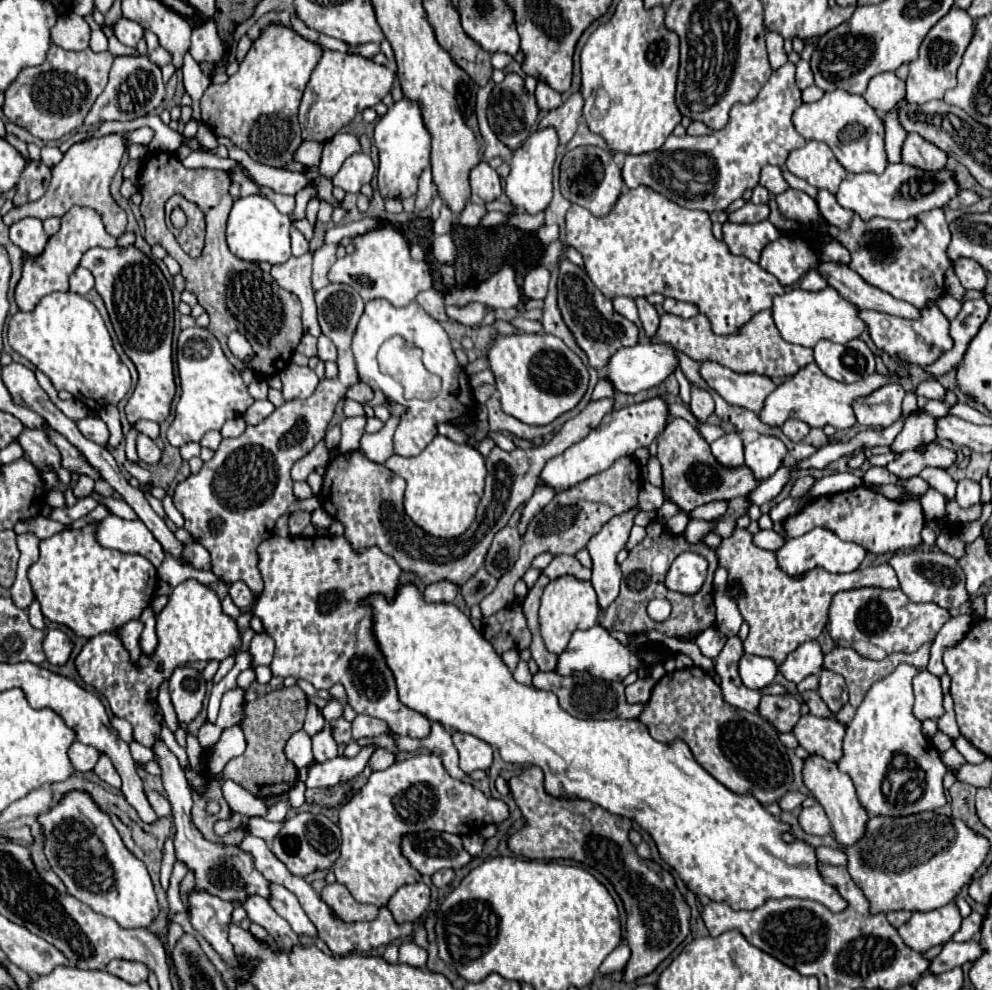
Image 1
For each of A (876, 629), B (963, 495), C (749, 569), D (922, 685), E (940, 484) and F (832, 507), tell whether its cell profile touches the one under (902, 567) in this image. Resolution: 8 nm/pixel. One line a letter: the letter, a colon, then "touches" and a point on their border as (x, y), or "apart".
A: touches (922, 601)
B: apart
C: touches (895, 574)
D: apart
E: apart
F: touches (904, 551)

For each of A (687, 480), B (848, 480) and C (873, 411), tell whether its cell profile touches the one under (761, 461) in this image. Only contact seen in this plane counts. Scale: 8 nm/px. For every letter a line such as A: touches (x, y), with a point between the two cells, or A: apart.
A: touches (751, 472)
B: apart
C: apart

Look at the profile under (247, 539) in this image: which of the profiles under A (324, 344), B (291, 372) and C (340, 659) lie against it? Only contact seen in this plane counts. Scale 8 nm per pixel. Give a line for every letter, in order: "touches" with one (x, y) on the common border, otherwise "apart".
A: touches (333, 344)
B: touches (304, 398)
C: touches (257, 565)

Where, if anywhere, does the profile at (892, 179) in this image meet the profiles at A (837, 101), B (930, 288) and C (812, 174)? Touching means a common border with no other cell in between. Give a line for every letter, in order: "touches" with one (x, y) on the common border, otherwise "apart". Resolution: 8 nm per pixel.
A: touches (868, 171)
B: touches (895, 219)
C: touches (841, 182)

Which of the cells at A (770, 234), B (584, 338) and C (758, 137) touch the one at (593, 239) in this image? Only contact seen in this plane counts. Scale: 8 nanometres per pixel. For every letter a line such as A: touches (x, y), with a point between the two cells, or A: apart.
A: touches (738, 254)
B: touches (597, 286)
C: touches (668, 198)

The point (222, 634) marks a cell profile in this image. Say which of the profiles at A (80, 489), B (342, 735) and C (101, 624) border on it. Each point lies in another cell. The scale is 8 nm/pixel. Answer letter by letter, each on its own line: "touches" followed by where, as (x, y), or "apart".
A: apart
B: apart
C: touches (102, 632)

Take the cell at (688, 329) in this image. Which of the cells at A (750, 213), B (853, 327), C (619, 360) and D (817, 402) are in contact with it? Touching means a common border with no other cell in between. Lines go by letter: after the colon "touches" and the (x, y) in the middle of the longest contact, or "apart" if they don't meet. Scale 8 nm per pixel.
A: apart
B: touches (782, 336)
C: touches (668, 344)
D: touches (800, 368)

